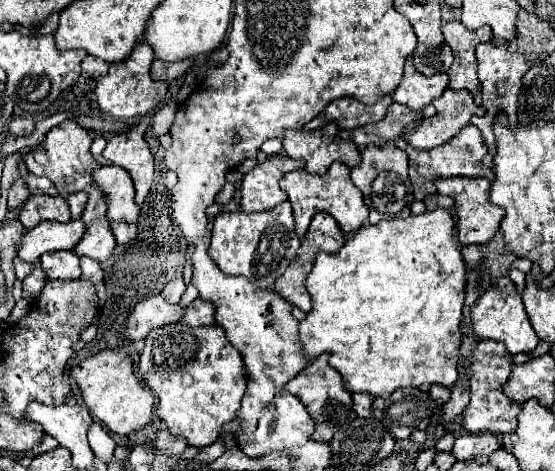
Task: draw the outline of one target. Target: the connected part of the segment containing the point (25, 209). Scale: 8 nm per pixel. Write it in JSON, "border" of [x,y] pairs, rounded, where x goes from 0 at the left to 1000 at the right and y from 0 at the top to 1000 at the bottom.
{"border":[[[61,414],[61,418],[50,418],[36,444],[36,469],[47,486],[58,486],[76,469],[119,473],[123,465],[126,465],[126,444],[115,418]]]}

